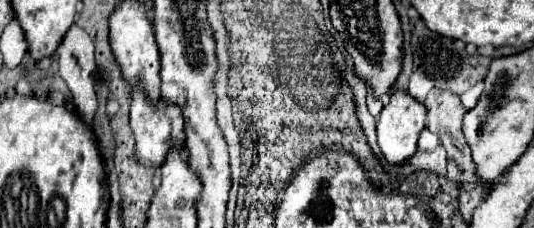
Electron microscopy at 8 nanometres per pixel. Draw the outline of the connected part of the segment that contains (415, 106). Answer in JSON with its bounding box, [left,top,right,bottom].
[378,91,426,165]

